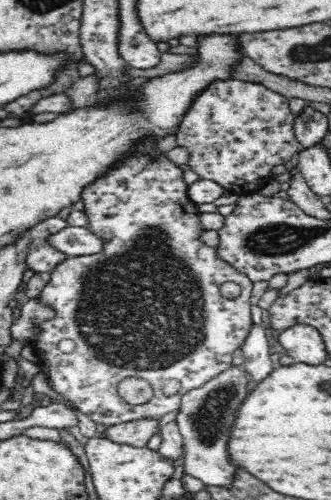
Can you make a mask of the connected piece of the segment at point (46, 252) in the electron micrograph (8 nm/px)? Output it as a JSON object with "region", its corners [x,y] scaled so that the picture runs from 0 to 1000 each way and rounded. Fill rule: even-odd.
{"region":[[[166,432],[148,436],[118,452],[94,456],[79,476],[91,478],[88,496],[82,496],[82,512],[76,512],[76,526],[82,538],[100,544],[145,544],[157,546],[178,528],[202,524],[208,512],[181,500],[166,500],[163,492],[142,480],[154,480],[154,472],[166,472],[172,464],[184,464],[190,456],[208,452],[199,440]]]}

